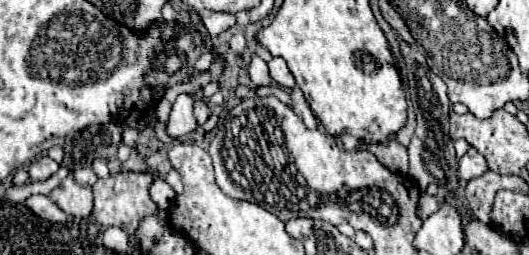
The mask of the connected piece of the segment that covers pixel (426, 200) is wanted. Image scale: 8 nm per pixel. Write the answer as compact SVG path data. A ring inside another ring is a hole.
M424 190L424 192L420 194L420 200L418 200L418 216L420 216L420 218L428 218L428 216L434 214L438 208L440 208L438 198L432 196L432 194L428 194L428 192Z

